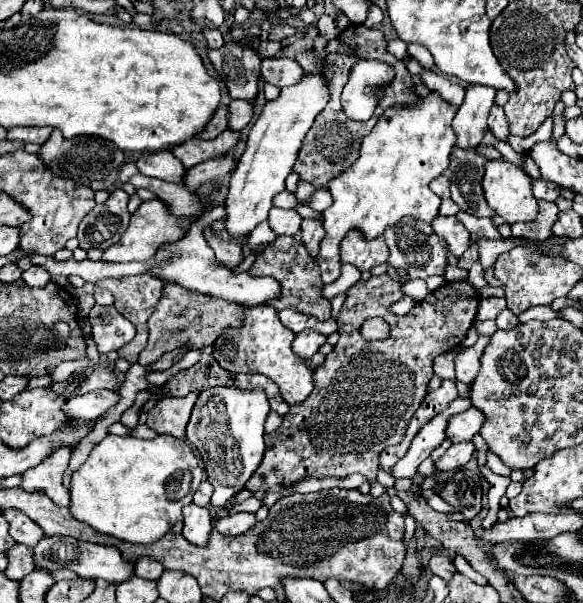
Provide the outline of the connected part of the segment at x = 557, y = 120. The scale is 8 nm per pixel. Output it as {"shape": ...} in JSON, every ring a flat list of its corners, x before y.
{"shape":[[562,101,556,105,556,109,552,113,552,121,554,121,554,135,552,137,558,139,558,137,564,135,564,123,566,123,566,119,564,119,564,103]]}

